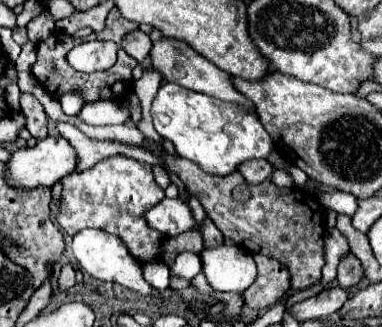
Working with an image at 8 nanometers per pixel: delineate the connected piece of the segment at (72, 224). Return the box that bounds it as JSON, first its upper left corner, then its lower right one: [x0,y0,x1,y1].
[57,156,167,264]

